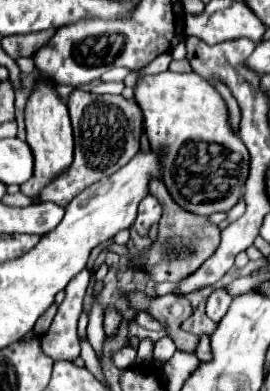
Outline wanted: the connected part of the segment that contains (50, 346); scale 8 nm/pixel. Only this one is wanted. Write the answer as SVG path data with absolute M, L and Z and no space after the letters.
M83 268L83 272L79 272L79 276L71 280L71 284L67 284L65 288L67 296L59 306L49 330L41 336L41 350L55 362L57 360L75 362L75 358L79 358L81 344L77 338L77 320L83 310L83 298L89 280L91 274L87 268Z

